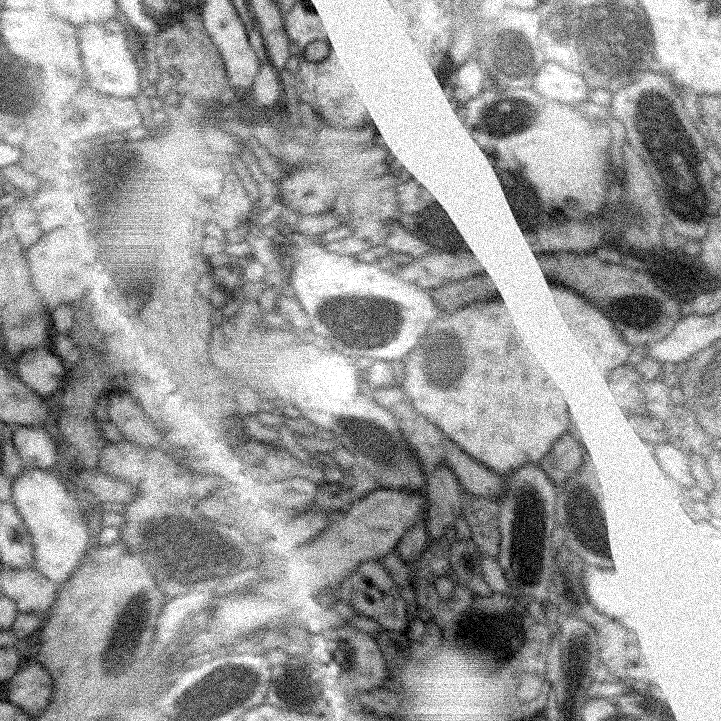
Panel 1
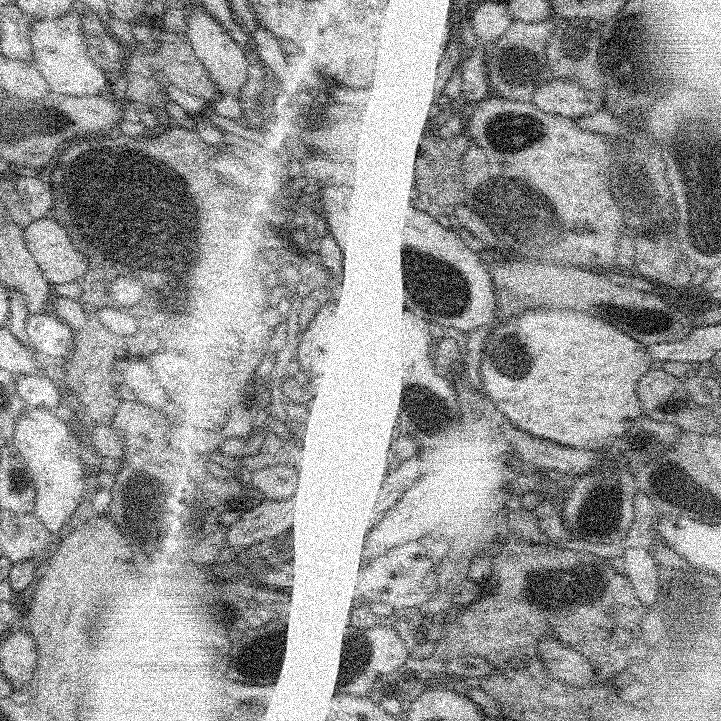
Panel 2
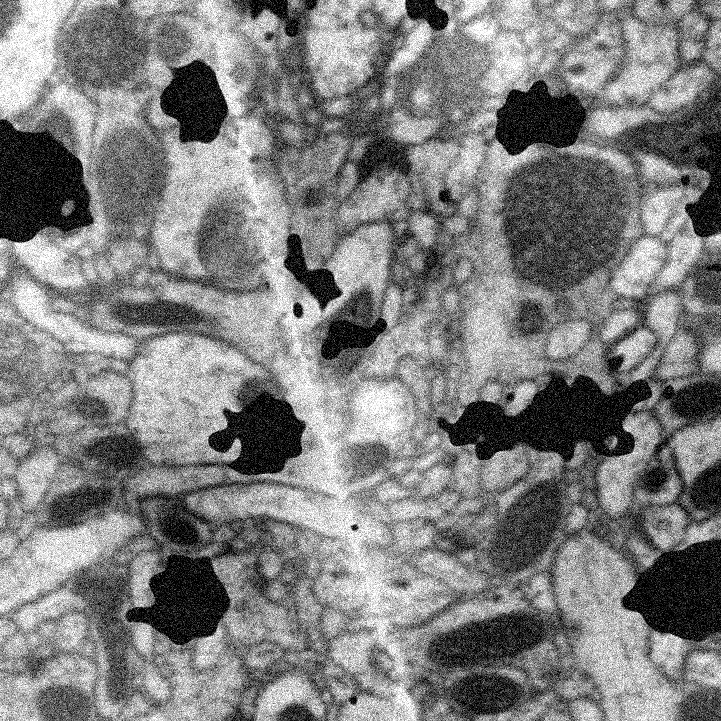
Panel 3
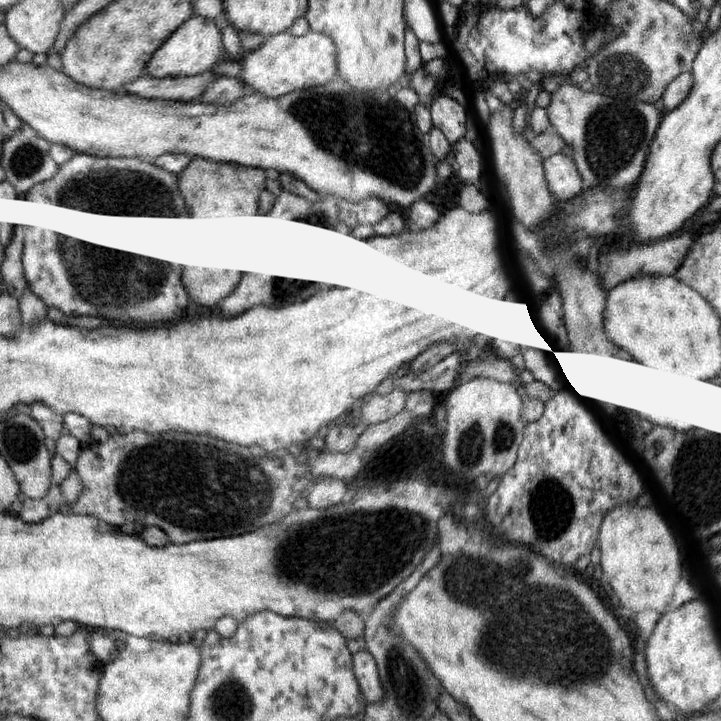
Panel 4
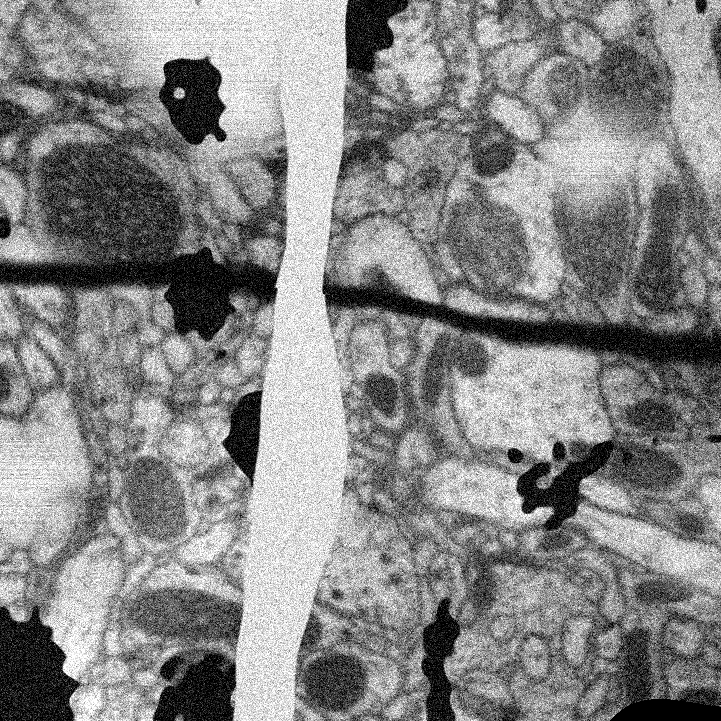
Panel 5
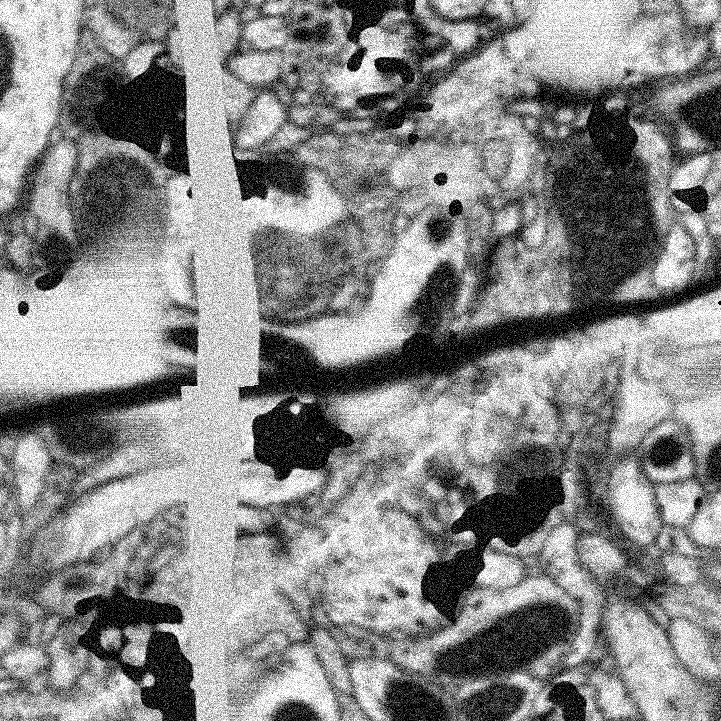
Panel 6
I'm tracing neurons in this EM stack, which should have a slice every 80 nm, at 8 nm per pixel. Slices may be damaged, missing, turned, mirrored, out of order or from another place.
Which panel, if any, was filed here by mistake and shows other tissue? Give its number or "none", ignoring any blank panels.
4

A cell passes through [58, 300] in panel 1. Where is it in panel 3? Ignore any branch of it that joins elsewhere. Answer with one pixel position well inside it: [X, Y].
[634, 277]

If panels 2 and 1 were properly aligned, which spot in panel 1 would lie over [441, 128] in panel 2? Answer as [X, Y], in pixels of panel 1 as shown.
[379, 159]

